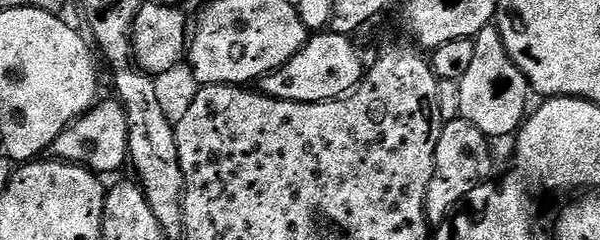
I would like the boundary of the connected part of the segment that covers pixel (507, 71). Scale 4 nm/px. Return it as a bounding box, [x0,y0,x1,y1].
[457,27,532,137]

